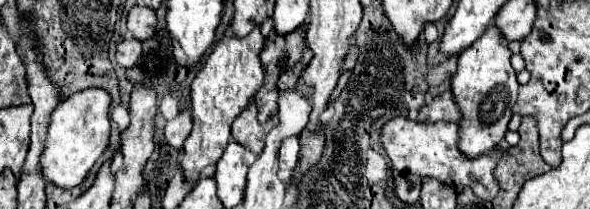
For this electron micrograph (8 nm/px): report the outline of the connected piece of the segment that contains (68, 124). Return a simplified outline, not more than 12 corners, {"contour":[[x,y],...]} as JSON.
{"contour":[[110,93],[56,107],[42,173],[70,189],[110,145]]}

